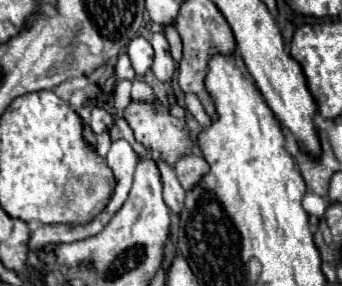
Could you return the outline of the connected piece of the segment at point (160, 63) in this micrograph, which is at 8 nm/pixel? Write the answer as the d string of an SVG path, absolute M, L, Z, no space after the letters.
M155 33L151 39L151 45L155 49L155 61L153 61L153 75L161 81L161 83L171 83L175 77L175 69L177 63L173 61L171 53L169 53L169 43L165 39L163 33Z

